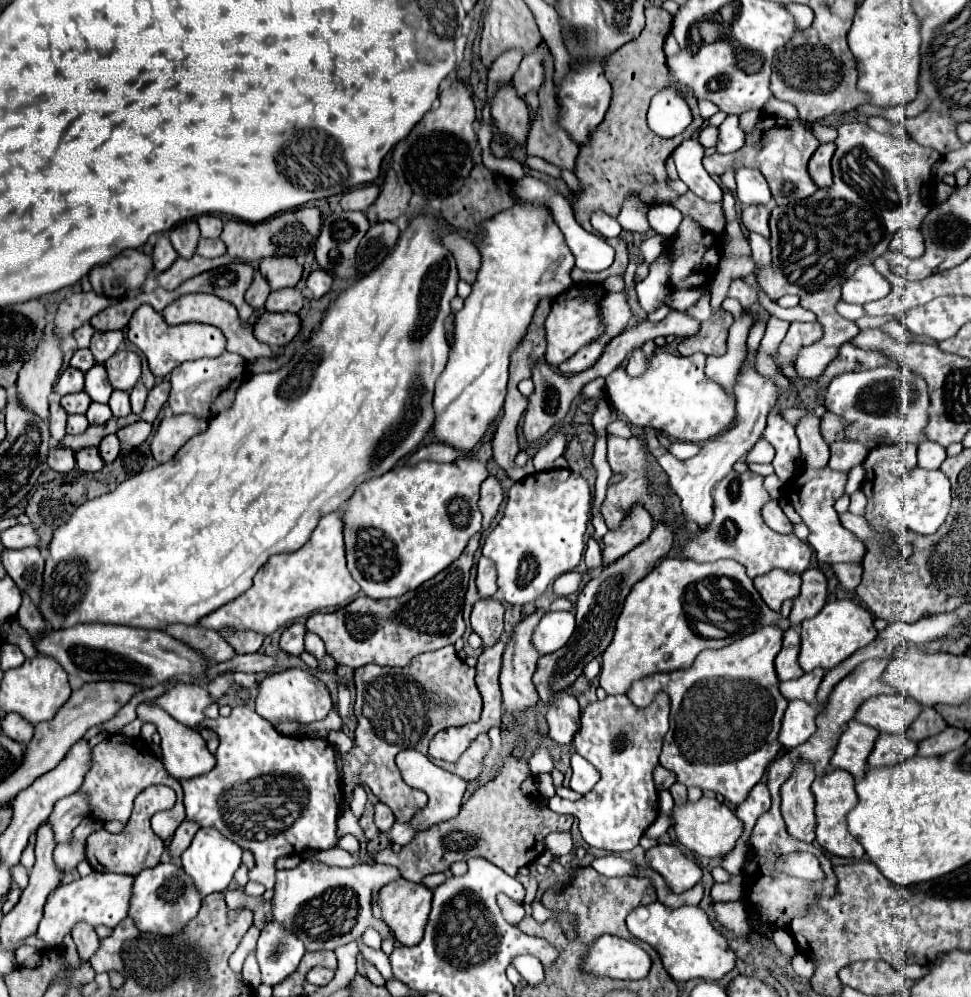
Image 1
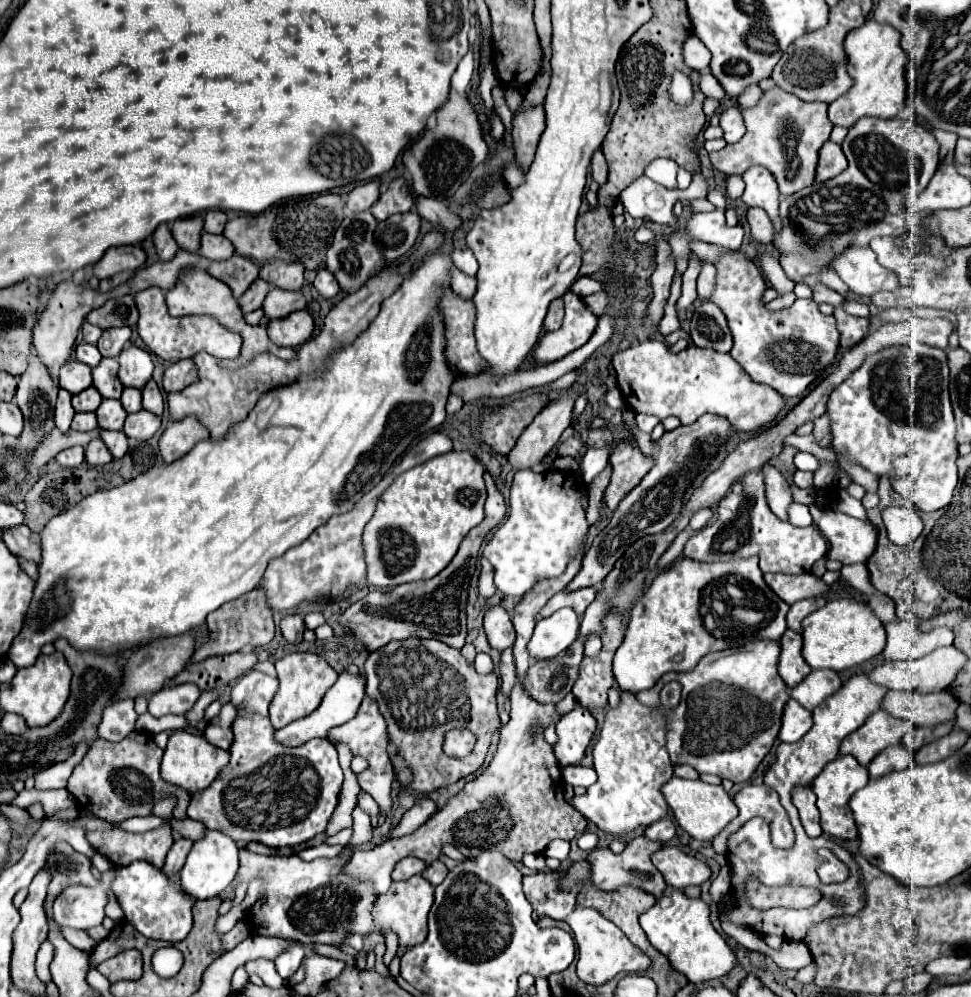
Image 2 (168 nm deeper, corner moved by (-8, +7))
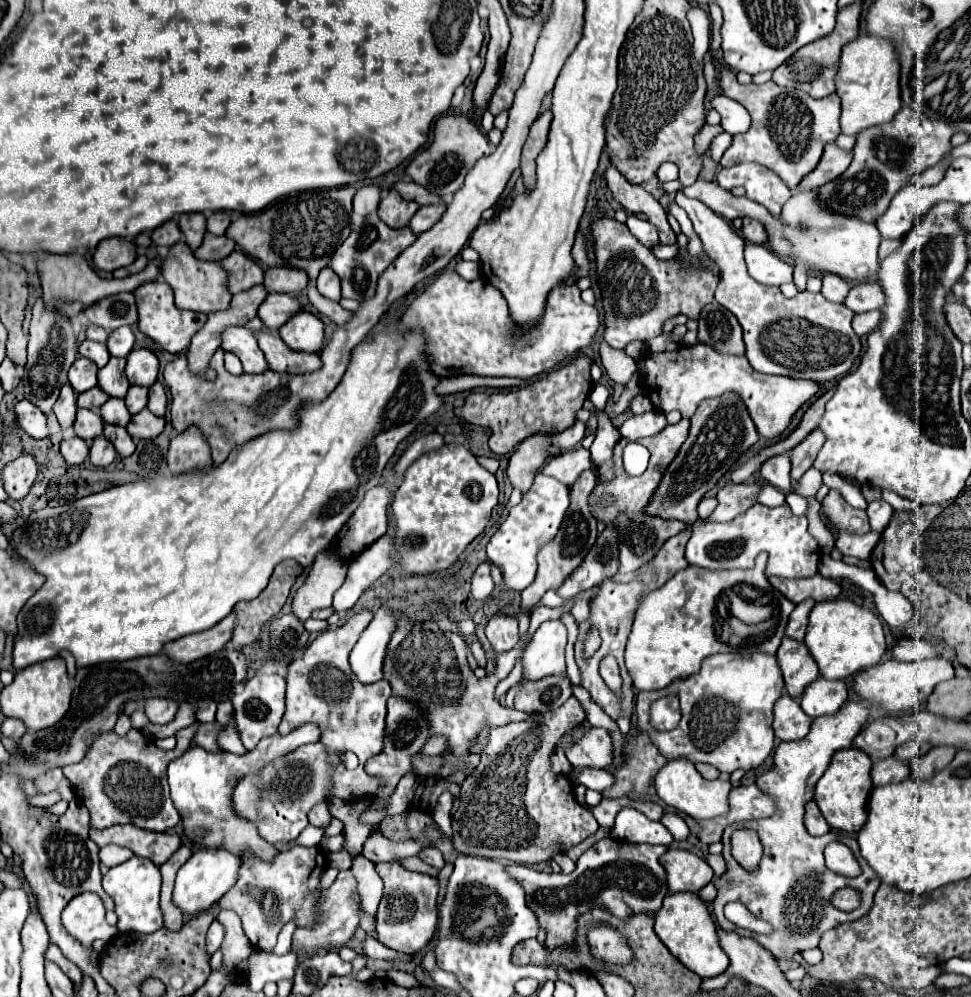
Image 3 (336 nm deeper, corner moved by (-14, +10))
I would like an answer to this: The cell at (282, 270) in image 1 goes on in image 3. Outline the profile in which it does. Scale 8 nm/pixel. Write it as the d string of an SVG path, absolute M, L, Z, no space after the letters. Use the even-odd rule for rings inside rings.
M268 268L264 286L272 294L300 294L306 288L308 276L296 268Z

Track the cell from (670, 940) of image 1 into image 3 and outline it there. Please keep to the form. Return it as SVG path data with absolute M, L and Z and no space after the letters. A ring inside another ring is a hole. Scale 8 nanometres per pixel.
M692 892L668 894L663 900L662 908L654 916L654 932L664 942L664 946L678 958L686 968L696 972L702 980L714 978L728 968L728 956L720 948L716 924L706 910L706 904Z

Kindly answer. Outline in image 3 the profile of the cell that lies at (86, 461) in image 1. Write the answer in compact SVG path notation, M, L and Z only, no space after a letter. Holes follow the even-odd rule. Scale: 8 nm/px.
M94 438L92 446L90 446L90 462L98 468L106 468L116 460L116 450L114 446L104 438Z

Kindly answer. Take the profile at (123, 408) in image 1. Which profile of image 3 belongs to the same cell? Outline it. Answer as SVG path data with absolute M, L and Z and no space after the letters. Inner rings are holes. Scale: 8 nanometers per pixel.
M130 386L130 390L128 390L124 400L126 400L128 412L130 414L138 414L148 404L148 388L144 388L144 386Z

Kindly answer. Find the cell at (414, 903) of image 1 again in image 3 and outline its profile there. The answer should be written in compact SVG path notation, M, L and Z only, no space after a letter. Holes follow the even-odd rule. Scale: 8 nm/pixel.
M398 862L376 864L376 872L384 880L384 896L376 912L378 940L398 952L418 954L434 936L436 930L436 896L438 880L428 874L408 872Z

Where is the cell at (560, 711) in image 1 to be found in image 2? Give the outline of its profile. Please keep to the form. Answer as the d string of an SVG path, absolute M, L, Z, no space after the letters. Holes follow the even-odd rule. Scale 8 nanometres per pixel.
M580 703L566 715L560 717L556 723L558 733L558 745L554 747L556 759L562 767L576 765L596 731L596 719L590 715L588 709L584 709Z

